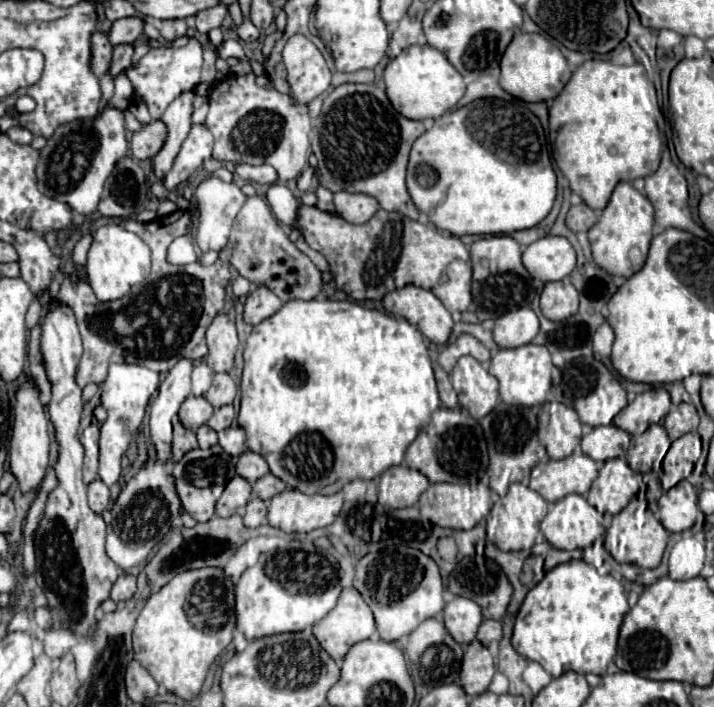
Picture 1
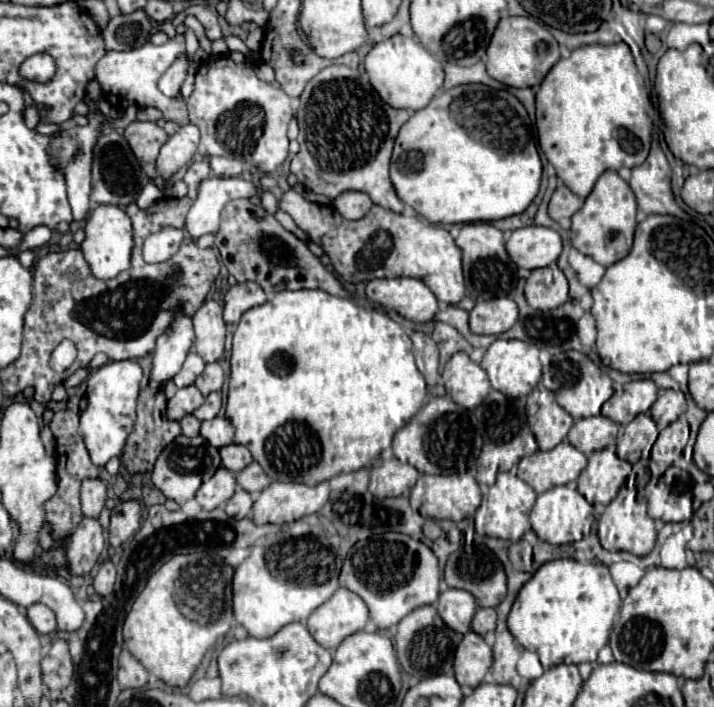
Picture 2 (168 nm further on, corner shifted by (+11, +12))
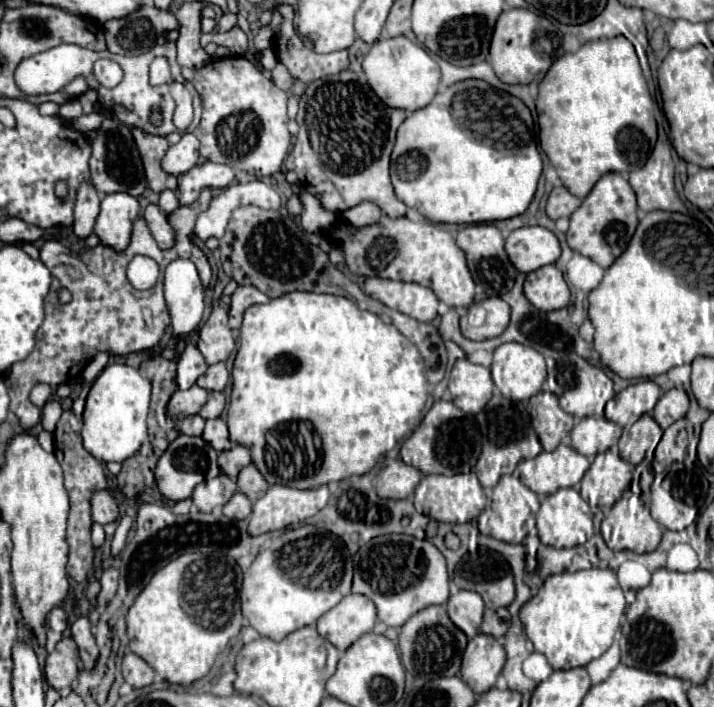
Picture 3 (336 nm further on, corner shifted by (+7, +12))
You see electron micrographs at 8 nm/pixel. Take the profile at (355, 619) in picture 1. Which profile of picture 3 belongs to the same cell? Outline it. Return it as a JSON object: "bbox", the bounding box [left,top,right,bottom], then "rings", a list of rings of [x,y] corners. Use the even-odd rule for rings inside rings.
{"bbox":[318,594,376,652],"rings":[[[362,594],[344,596],[332,610],[318,620],[318,632],[344,652],[362,634],[370,632],[376,622],[376,606]]]}

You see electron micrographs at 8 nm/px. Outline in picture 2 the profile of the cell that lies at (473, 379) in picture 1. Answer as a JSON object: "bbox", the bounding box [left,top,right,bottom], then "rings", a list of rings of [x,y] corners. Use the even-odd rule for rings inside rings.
{"bbox":[442,352,490,410],"rings":[[[458,352],[448,360],[448,364],[444,366],[442,380],[446,386],[446,394],[456,404],[468,410],[480,406],[490,392],[488,374],[464,352]]]}

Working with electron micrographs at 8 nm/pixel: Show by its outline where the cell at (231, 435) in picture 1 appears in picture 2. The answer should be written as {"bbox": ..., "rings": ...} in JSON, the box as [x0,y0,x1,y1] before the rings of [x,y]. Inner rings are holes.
{"bbox":[200,416,234,448],"rings":[[[216,416],[216,418],[212,418],[212,420],[202,422],[200,434],[202,434],[214,448],[222,448],[222,446],[232,444],[234,428],[232,428],[232,424],[230,424],[228,418]]]}

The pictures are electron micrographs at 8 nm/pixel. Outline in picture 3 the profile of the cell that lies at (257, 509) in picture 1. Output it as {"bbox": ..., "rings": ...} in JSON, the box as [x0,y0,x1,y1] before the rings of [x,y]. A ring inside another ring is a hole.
{"bbox":[224,492,252,520],"rings":[[[236,492],[232,500],[224,506],[224,514],[232,520],[244,520],[250,516],[250,512],[252,512],[252,502],[242,492]]]}

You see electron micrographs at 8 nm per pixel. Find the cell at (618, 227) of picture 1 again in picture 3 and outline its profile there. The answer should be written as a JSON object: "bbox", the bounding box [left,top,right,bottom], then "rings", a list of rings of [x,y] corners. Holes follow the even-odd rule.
{"bbox":[566,172,638,268],"rings":[[[608,172],[596,182],[592,192],[584,198],[582,206],[570,216],[566,240],[574,252],[592,258],[602,268],[608,268],[626,250],[626,246],[634,236],[636,226],[638,226],[636,194],[632,186],[618,172]]]}

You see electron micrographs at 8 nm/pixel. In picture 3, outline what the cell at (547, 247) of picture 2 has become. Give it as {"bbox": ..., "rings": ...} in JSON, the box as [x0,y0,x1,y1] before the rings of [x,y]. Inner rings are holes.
{"bbox":[506,226,560,272],"rings":[[[526,226],[510,232],[506,238],[506,254],[520,272],[554,264],[560,258],[560,242],[554,232],[542,226]]]}

